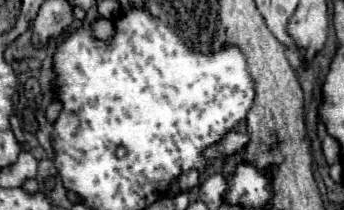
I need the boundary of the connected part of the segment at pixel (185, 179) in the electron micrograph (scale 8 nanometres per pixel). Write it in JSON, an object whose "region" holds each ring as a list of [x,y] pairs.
{"region":[[[197,170],[182,173],[178,179],[180,190],[182,192],[190,192],[191,189],[197,185],[197,177],[200,177]]]}

